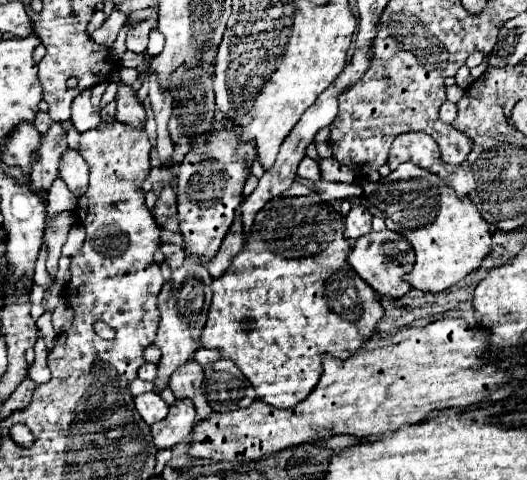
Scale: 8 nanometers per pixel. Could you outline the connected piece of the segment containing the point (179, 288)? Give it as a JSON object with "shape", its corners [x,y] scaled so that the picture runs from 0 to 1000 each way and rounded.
{"shape":[[[370,531],[351,535],[347,556],[332,560],[328,581],[309,594],[302,610],[306,673],[302,673],[302,690],[294,702],[294,719],[306,727],[309,744],[302,752],[298,790],[290,794],[294,819],[306,819],[321,802],[321,785],[328,781],[328,773],[351,760],[359,748],[366,748],[370,731],[381,723],[378,706],[381,706],[381,690],[389,681],[389,665],[397,652],[397,631],[404,619],[404,606],[397,594],[400,594],[400,573],[393,569],[389,552],[381,552]]]}

